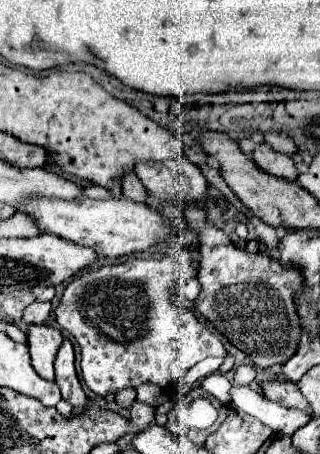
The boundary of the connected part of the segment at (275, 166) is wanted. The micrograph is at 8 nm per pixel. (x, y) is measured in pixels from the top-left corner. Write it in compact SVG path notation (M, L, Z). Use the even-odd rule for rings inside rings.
M258 143L254 147L254 155L252 157L258 163L258 167L264 169L266 173L270 173L270 175L292 179L292 181L298 177L294 161L288 155L274 151L268 143Z

